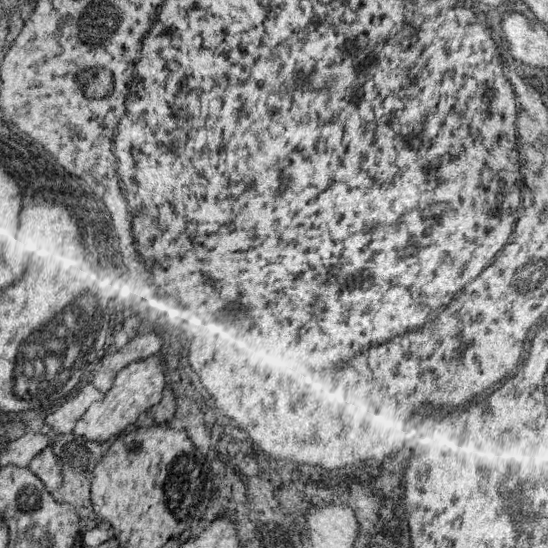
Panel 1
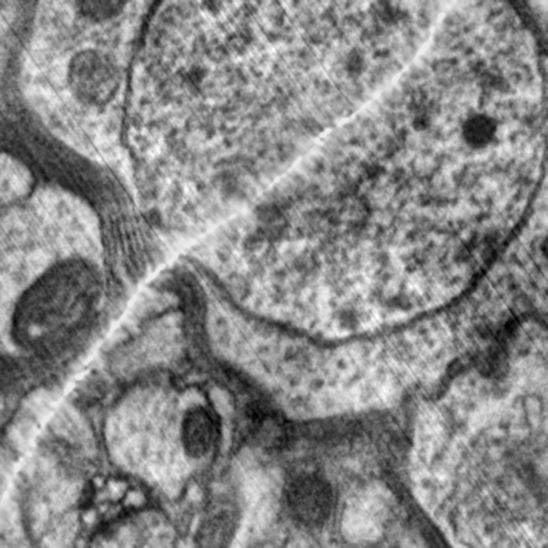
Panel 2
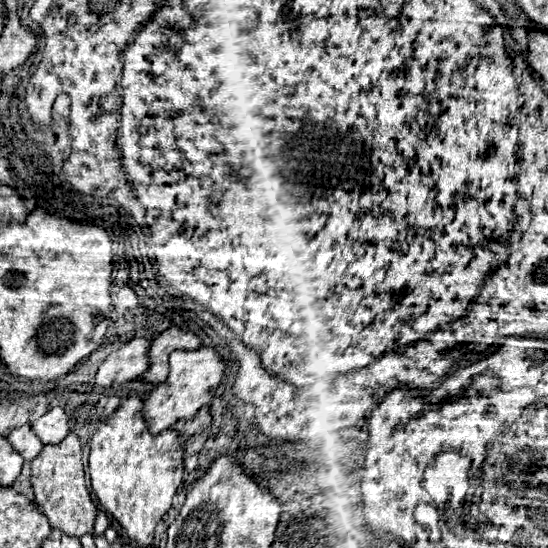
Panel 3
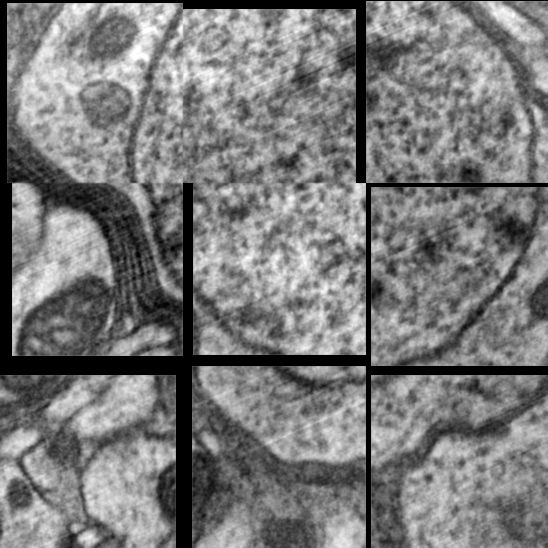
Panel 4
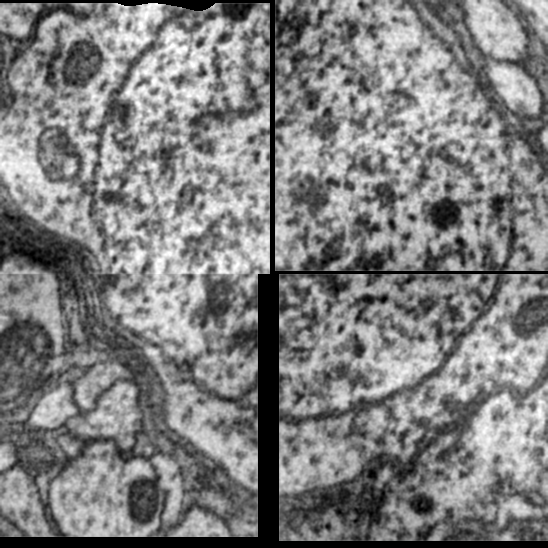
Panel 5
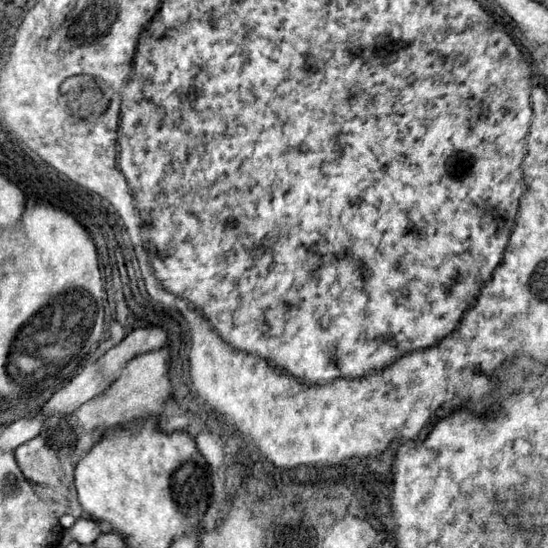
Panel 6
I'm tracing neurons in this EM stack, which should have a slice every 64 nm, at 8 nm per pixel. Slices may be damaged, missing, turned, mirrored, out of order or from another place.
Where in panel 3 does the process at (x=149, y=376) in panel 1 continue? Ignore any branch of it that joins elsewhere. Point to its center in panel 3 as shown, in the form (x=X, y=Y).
(x=193, y=381)

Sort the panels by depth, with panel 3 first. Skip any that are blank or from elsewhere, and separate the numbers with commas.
3, 5, 2, 6, 4, 1

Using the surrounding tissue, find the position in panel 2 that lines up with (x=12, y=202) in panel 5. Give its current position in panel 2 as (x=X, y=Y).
(x=42, y=128)

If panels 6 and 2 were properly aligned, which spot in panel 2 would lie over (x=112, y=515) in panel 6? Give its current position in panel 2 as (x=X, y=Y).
(x=136, y=471)

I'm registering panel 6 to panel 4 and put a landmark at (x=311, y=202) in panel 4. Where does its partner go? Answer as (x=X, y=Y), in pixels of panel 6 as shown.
(x=298, y=205)

